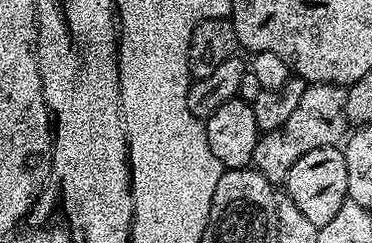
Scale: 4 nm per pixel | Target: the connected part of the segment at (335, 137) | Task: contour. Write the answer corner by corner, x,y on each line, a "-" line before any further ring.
315,83
306,86
303,98
299,100
299,106
291,113
291,118
283,125
279,125
279,129
271,129
258,138
252,161
252,166
256,171
263,177
267,177
270,183
281,185
284,184
291,165
295,165
295,161
299,161
299,157
303,157
303,153
311,153
311,149
340,144
347,135
347,130
345,131
345,127
347,128
345,92
344,86
335,83

